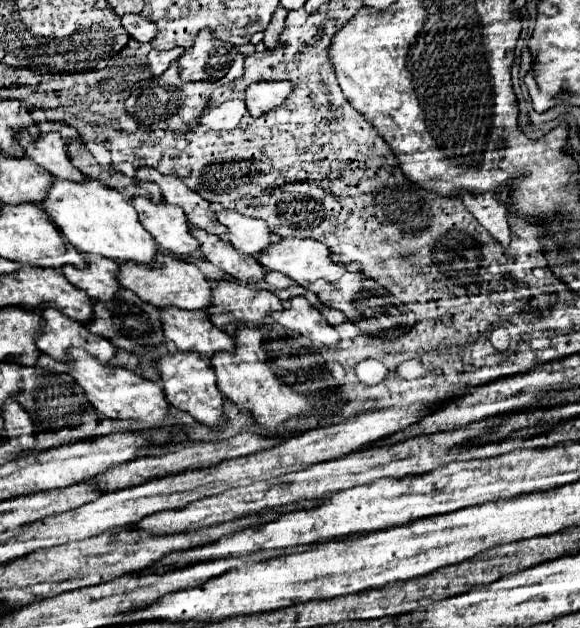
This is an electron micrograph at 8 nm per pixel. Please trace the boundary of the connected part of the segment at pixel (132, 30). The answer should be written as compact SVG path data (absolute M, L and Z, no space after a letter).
M123 15L121 21L123 21L125 31L139 43L149 43L157 35L155 23L151 23L149 19L141 15Z

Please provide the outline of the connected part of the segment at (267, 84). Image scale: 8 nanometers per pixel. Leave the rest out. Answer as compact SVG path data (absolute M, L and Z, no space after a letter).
M257 81L257 83L251 83L245 89L247 111L253 117L259 117L259 115L271 111L273 107L281 105L291 91L293 91L291 81Z

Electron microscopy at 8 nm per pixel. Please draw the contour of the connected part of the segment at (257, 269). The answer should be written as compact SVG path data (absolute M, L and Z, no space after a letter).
M191 227L191 233L197 237L205 259L211 261L213 265L217 265L219 269L223 269L225 273L229 273L235 279L245 281L245 283L259 283L259 281L265 279L267 271L261 263L257 263L255 257L239 255L231 247L231 243L227 243L227 241L219 239L217 235L211 235L203 229Z

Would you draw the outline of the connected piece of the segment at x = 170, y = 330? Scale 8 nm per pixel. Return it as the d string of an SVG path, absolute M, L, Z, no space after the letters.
M161 309L161 321L165 341L172 341L179 351L195 351L205 357L213 357L219 351L235 351L233 339L217 329L205 311L183 311L183 309Z

